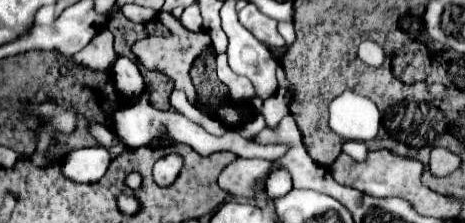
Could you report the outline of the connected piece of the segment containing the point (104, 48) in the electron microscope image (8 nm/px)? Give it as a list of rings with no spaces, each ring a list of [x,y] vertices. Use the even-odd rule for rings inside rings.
[[[102,29],[82,51],[78,51],[74,55],[74,59],[78,63],[84,63],[90,69],[104,71],[106,67],[112,67],[114,61],[116,61],[116,53],[114,53],[112,41],[114,41],[112,33],[108,29]]]

